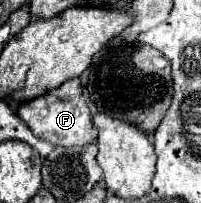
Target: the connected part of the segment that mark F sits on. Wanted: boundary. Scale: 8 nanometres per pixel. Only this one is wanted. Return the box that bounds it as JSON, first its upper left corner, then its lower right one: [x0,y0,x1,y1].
[19,79,97,147]

